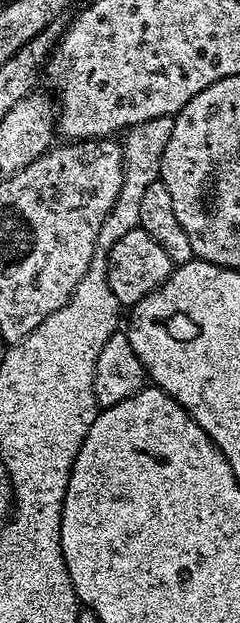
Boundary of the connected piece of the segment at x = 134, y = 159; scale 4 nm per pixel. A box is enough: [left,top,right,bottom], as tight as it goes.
[98,119,172,250]

